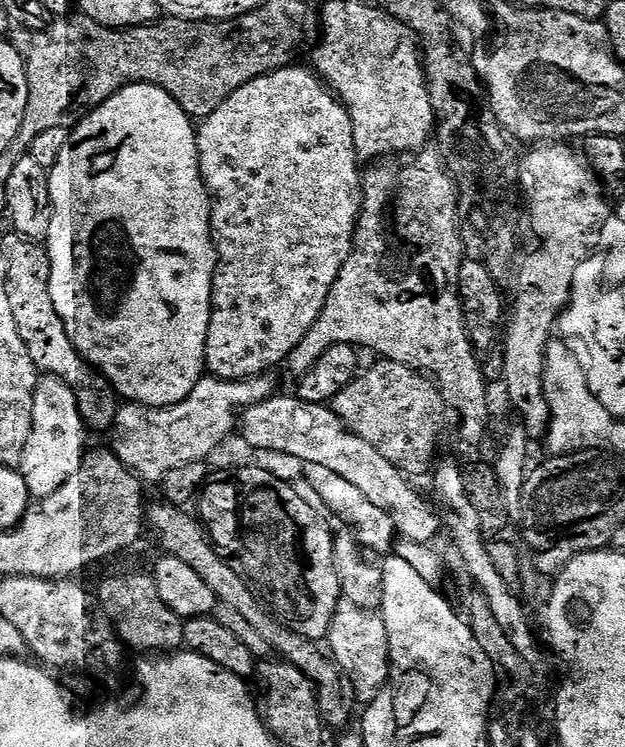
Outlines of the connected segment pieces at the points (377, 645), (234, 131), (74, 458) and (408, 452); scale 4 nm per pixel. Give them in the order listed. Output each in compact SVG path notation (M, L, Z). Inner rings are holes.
M341 599L326 637L326 648L336 661L353 697L356 695L363 702L370 702L382 694L388 685L388 672L392 669L392 663L388 660L384 617L379 611L359 608L354 602Z
M289 66L279 68L276 72L271 72L265 76L254 78L250 82L246 82L246 86L242 86L234 94L230 94L230 98L226 98L226 102L222 102L222 106L218 106L218 110L214 110L209 116L203 117L202 123L199 125L196 134L196 149L200 155L200 177L204 179L204 189L208 192L208 198L212 206L212 247L216 249L216 273L212 279L212 317L210 318L210 330L206 338L206 350L204 351L204 363L207 371L215 376L218 380L245 380L251 376L263 376L275 364L283 365L287 361L288 356L294 350L294 346L298 346L298 342L302 342L302 338L306 334L306 330L310 330L310 326L314 326L314 322L318 318L318 314L322 310L322 306L326 302L326 298L330 294L330 290L334 286L334 282L338 278L338 274L344 265L344 259L352 253L352 237L356 234L356 219L360 216L360 198L362 195L362 172L356 169L358 165L358 157L353 146L352 127L350 126L350 118L343 104L336 99L331 88L316 75L311 67L296 68L297 66Z
M41 375L36 382L36 389L32 395L32 429L30 438L26 442L26 450L22 450L22 458L18 465L18 471L28 487L29 497L43 498L54 494L68 479L78 470L78 466L84 460L86 445L84 445L86 429L84 420L80 416L78 404L70 386L62 382L57 376Z
M383 358L375 362L346 385L330 402L330 407L351 432L358 434L358 438L366 438L386 462L394 462L405 476L417 478L424 471L427 473L437 459L432 423L436 411L442 408L440 389L425 373L402 362Z

